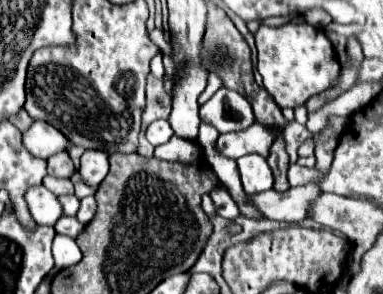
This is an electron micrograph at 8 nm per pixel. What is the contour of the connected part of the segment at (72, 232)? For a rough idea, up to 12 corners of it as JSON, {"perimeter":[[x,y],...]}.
{"perimeter":[[61,216],[55,222],[57,234],[77,238],[85,228],[73,216]]}

